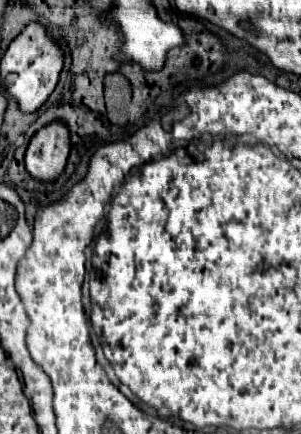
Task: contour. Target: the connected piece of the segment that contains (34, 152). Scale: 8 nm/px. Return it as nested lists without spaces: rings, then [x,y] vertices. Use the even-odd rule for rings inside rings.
[[[50,123],[42,127],[26,149],[26,171],[42,181],[54,183],[66,167],[70,153],[68,129],[64,123]]]

